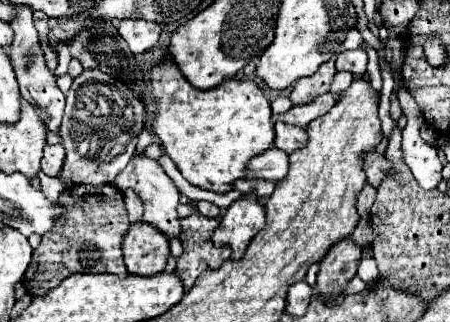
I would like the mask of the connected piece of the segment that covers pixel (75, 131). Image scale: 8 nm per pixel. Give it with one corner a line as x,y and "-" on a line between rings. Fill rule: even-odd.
86,69
74,81
66,95
64,119
60,125
66,159
58,179
88,185
114,183
116,175
136,155
136,141
144,129
144,105
132,89
114,75
100,69

